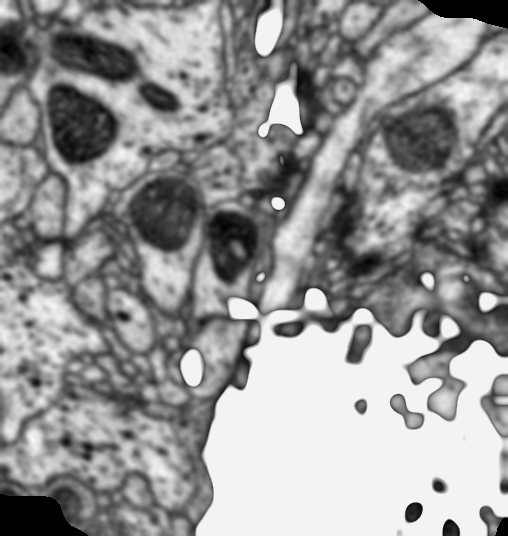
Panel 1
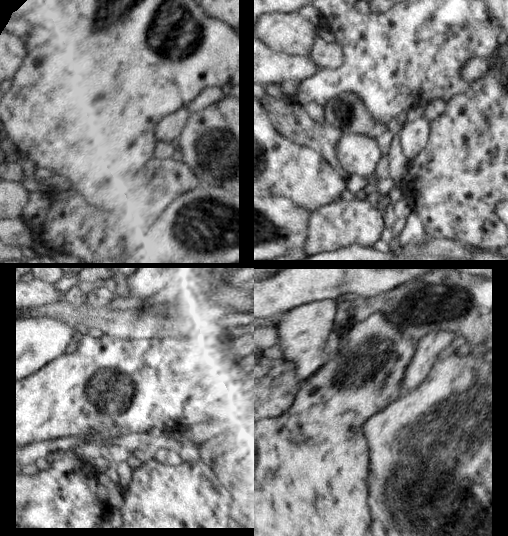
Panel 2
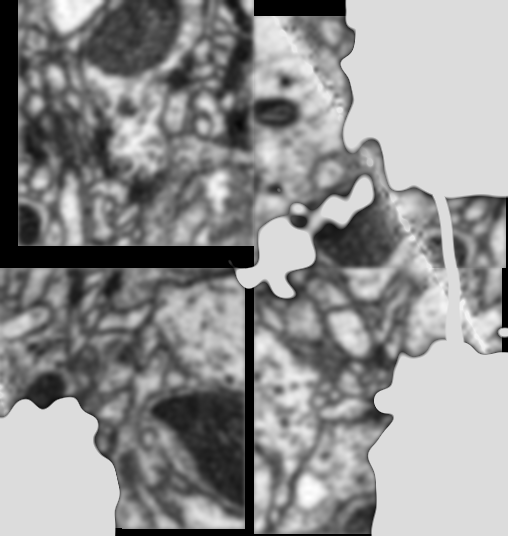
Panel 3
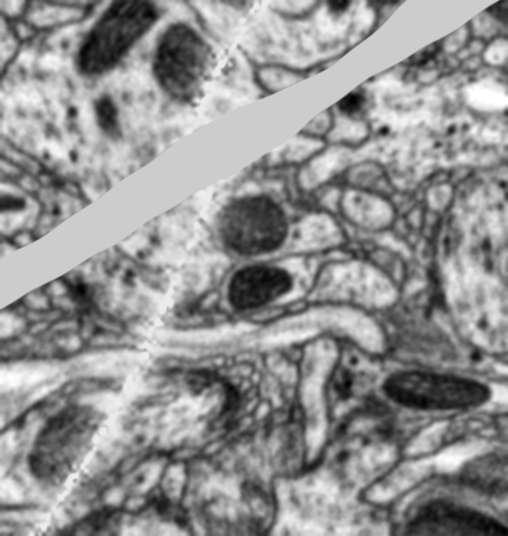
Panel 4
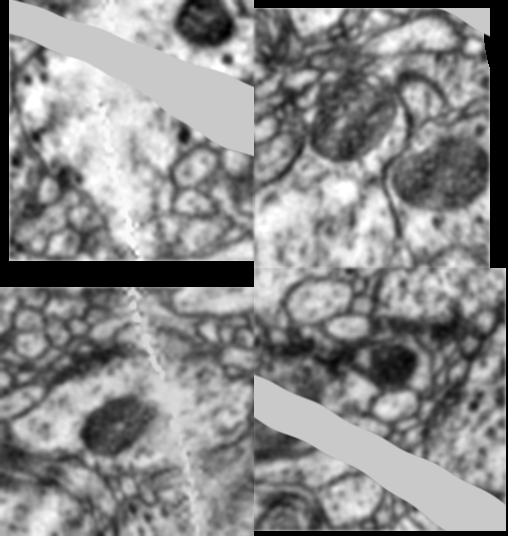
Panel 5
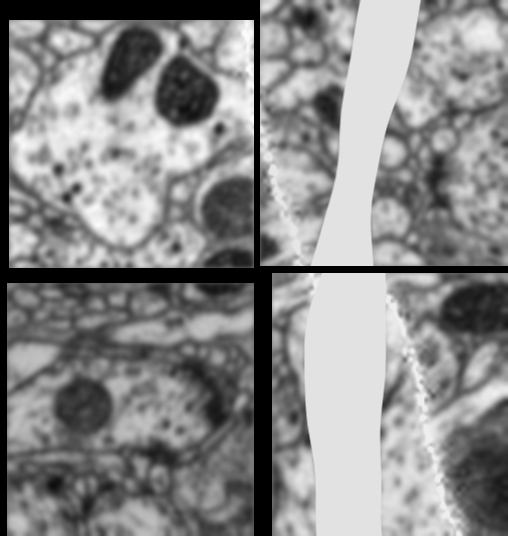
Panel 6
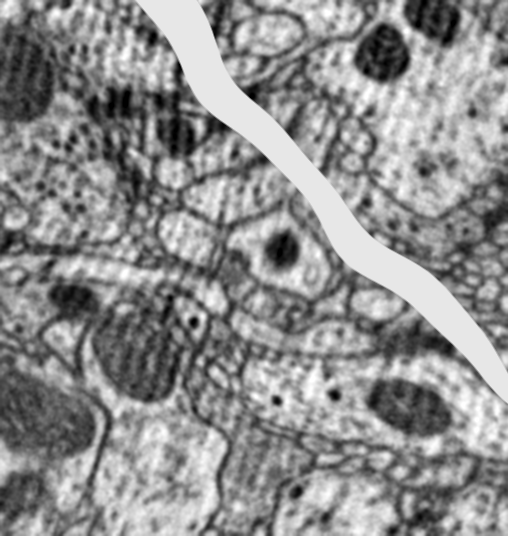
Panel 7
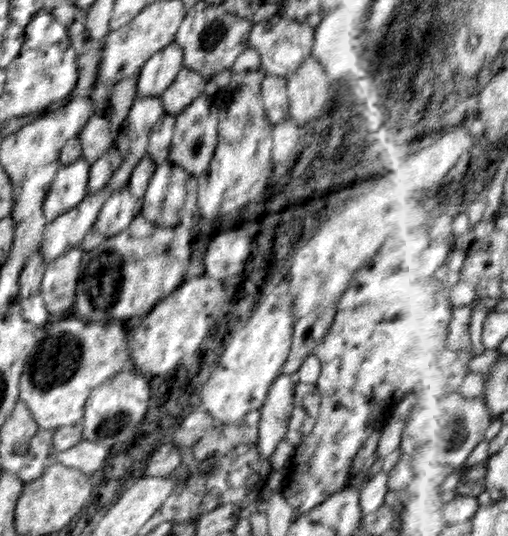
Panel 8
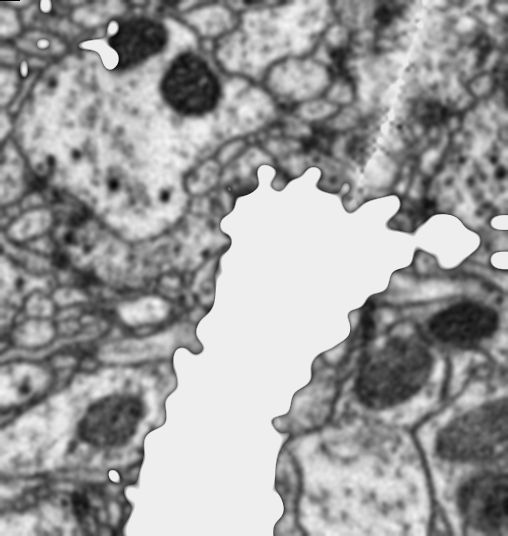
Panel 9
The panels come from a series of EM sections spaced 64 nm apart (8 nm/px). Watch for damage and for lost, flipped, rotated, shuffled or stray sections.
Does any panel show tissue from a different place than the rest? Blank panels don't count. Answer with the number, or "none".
8

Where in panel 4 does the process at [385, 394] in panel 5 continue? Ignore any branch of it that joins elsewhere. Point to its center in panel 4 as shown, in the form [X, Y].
[369, 211]

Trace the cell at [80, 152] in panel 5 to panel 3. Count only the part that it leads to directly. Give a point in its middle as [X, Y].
[257, 110]

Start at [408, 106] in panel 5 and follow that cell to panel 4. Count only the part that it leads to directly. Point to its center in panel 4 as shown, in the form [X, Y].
[427, 440]

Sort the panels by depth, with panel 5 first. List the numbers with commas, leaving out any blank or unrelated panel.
5, 7, 9, 2, 6, 4, 1, 3

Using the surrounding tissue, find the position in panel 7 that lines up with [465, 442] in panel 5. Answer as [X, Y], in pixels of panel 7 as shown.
[94, 202]

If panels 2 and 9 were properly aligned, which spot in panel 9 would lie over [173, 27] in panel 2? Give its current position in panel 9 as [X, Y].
[190, 82]

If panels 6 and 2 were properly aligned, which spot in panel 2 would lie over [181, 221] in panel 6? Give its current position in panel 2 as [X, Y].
[162, 159]

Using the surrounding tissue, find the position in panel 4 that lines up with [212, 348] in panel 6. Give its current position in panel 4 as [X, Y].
[242, 357]

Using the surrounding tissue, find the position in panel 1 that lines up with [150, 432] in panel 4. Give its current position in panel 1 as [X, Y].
[409, 209]

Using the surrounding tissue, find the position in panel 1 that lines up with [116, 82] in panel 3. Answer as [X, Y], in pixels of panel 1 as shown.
[395, 163]

